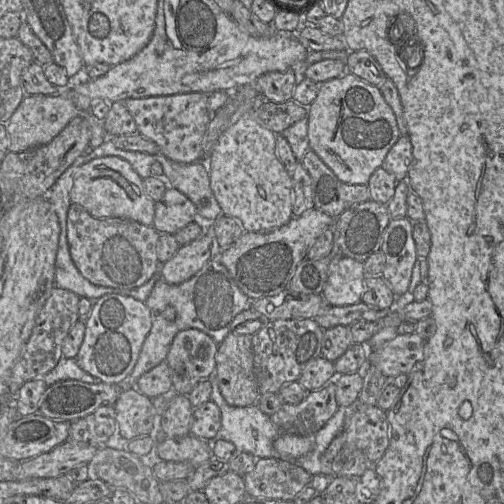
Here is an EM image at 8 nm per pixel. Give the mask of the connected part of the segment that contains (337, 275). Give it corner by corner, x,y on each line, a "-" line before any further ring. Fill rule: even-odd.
350,257
334,259
321,294
330,306
353,305
361,301
365,281
362,262

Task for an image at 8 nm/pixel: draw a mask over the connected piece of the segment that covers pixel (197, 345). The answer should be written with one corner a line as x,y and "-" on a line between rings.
195,328
176,334
165,360
176,393
186,395
200,380
208,378
216,368
218,346
209,335

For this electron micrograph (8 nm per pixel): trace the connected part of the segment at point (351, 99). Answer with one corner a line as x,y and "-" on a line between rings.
350,72
322,84
316,99
308,106
309,147
347,184
367,184
372,173
380,167
392,146
401,136
395,114
380,89

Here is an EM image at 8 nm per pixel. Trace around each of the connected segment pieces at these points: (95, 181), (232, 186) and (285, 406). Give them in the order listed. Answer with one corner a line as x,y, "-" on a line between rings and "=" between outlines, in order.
118,156
95,158
82,165
74,174
70,200
94,218
125,218
152,226
155,201
147,196
143,181
130,163
=
246,112
230,126
205,157
212,192
221,207
222,214
241,221
246,232
271,231
288,223
293,218
293,180
276,154
277,134
261,126
253,112
=
330,381
320,389
310,391
306,397
297,404
283,403
270,419
279,432
301,436
315,435
338,410
336,401
336,384

